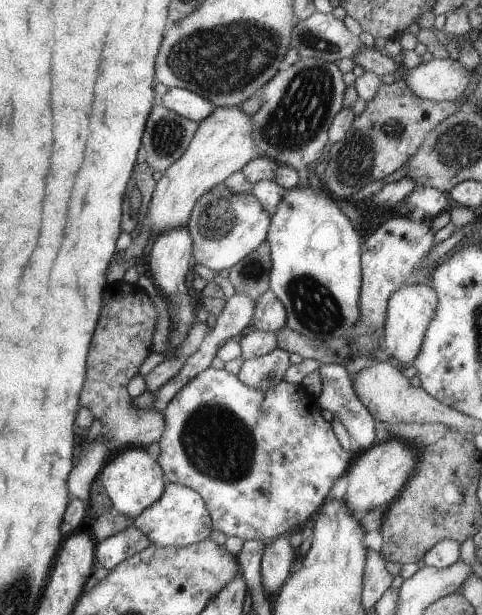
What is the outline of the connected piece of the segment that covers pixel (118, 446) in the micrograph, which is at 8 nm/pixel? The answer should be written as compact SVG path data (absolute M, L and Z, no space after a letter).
M124 280L107 286L107 298L103 298L103 314L99 318L99 330L93 334L83 384L83 407L89 407L101 420L101 437L112 454L131 446L145 449L153 442L159 442L166 428L166 419L161 411L134 408L127 394L127 382L139 372L139 366L149 356L157 324L155 304L147 298L145 289L127 286L131 283Z

